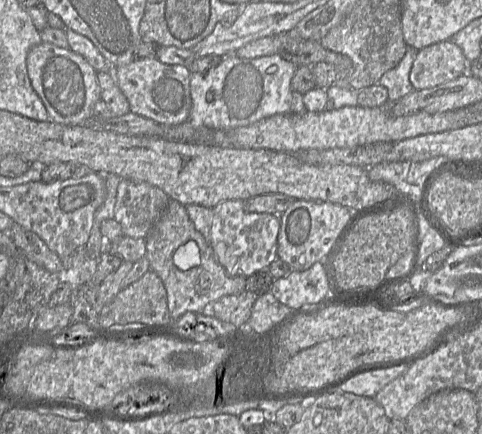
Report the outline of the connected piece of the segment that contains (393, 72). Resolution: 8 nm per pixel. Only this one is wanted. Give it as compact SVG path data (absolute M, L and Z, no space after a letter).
M408 46L407 51L396 67L385 72L379 85L388 91L388 103L395 103L414 90L410 82L410 71L419 50Z

